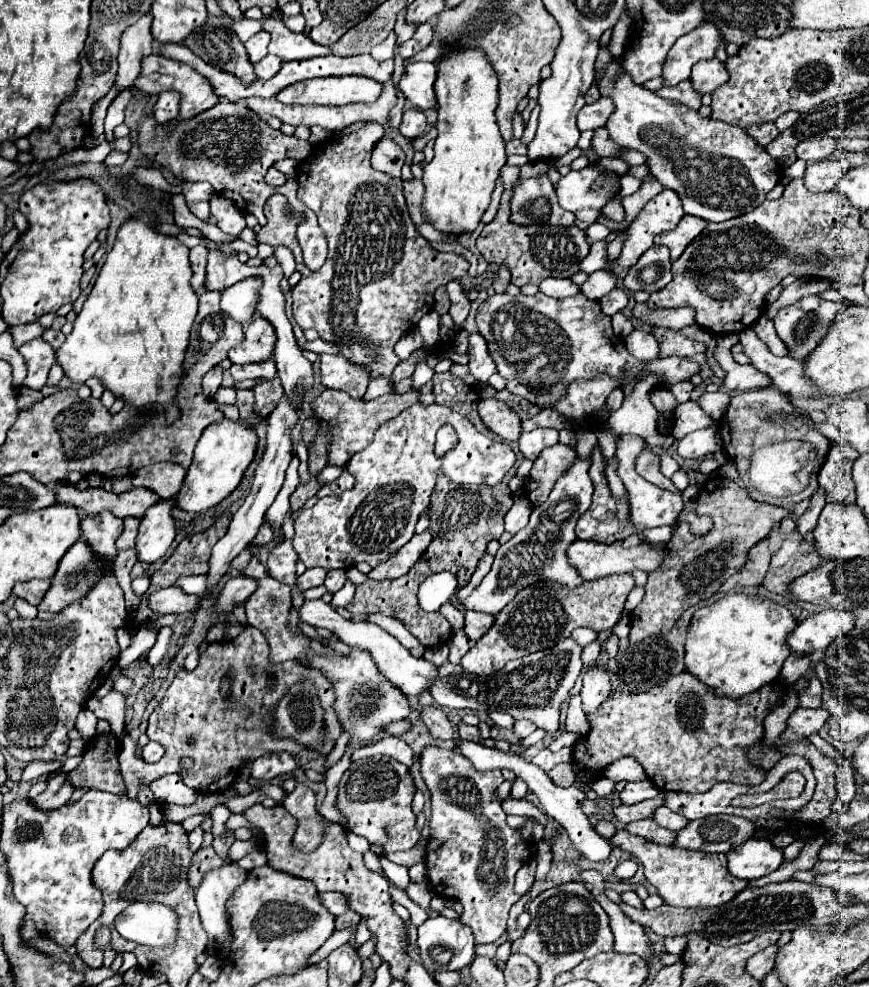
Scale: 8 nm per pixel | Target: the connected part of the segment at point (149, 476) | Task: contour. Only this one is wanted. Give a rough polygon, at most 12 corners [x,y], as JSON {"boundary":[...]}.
{"boundary":[[156,463],[132,475],[134,487],[166,501],[180,491],[184,467]]}

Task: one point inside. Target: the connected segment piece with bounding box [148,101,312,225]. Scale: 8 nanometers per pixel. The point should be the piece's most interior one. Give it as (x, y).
(229, 146)

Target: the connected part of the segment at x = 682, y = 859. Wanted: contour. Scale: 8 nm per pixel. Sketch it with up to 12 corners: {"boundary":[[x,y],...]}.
{"boundary":[[628,831],[612,843],[644,865],[672,907],[716,907],[746,889],[726,855],[662,847]]}

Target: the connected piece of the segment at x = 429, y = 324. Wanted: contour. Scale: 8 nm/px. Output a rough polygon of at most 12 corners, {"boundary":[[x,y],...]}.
{"boundary":[[428,311],[418,329],[424,347],[440,341],[436,311]]}

